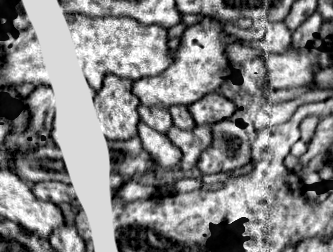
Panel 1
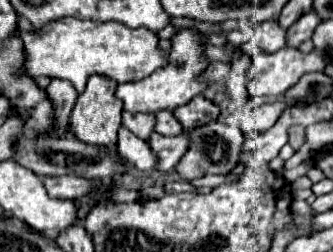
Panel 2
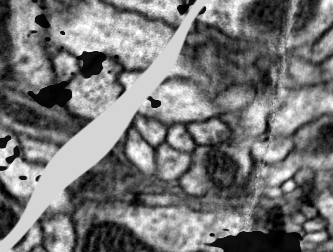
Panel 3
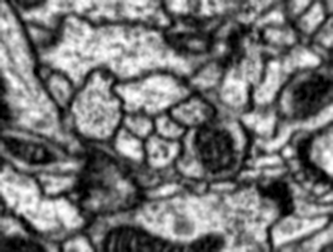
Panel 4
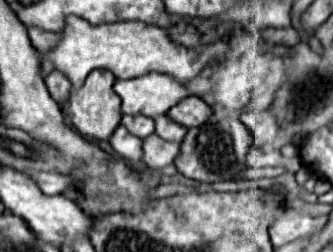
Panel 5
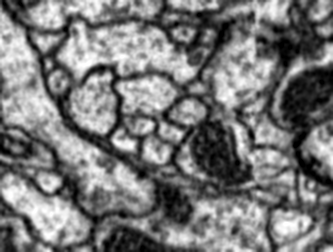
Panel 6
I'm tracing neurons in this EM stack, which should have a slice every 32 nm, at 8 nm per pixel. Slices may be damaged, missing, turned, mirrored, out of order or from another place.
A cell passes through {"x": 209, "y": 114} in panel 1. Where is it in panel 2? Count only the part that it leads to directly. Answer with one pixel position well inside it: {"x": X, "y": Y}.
{"x": 201, "y": 110}

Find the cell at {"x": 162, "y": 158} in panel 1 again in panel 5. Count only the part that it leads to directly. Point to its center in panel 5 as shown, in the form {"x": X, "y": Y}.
{"x": 123, "y": 143}

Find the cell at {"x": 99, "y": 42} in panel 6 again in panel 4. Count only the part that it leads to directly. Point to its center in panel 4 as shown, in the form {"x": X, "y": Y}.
{"x": 130, "y": 51}

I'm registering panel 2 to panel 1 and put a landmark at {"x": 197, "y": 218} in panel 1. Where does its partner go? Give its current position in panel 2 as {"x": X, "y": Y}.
{"x": 185, "y": 221}

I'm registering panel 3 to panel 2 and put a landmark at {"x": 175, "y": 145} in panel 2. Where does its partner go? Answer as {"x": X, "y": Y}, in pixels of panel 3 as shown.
{"x": 183, "y": 159}

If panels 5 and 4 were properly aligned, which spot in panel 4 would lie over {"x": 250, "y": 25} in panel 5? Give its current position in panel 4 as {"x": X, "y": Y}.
{"x": 250, "y": 25}

